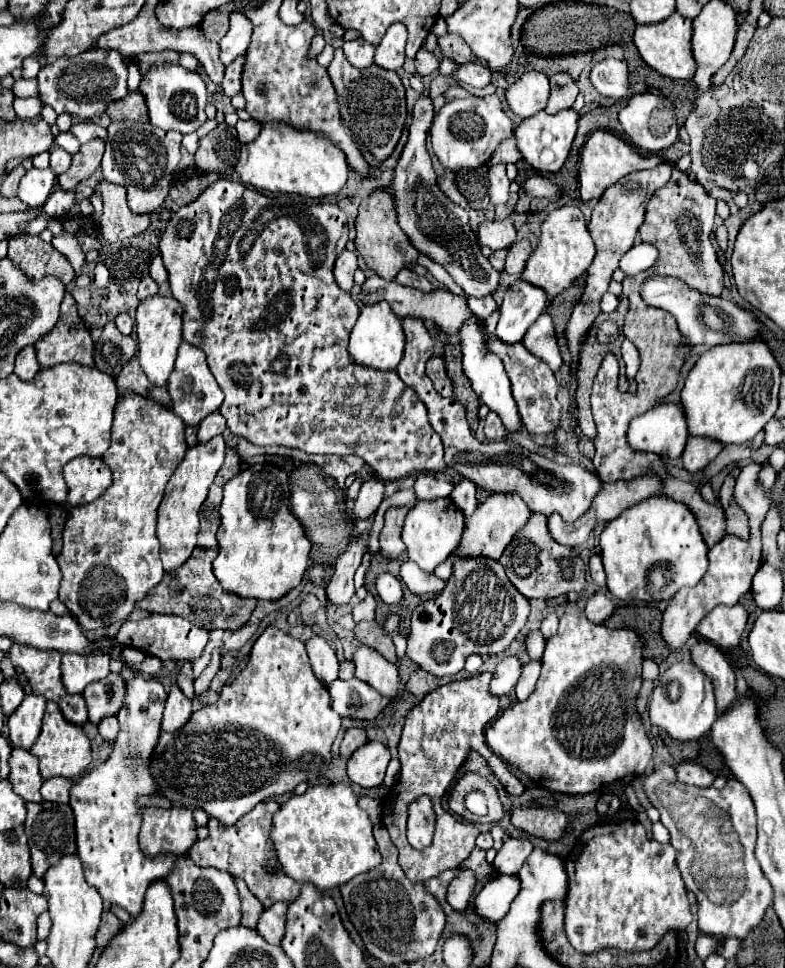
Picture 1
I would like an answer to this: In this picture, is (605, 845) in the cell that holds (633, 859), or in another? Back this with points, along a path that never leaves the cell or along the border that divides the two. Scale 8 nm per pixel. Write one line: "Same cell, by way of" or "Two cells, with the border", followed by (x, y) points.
Same cell, by way of (634, 851)

